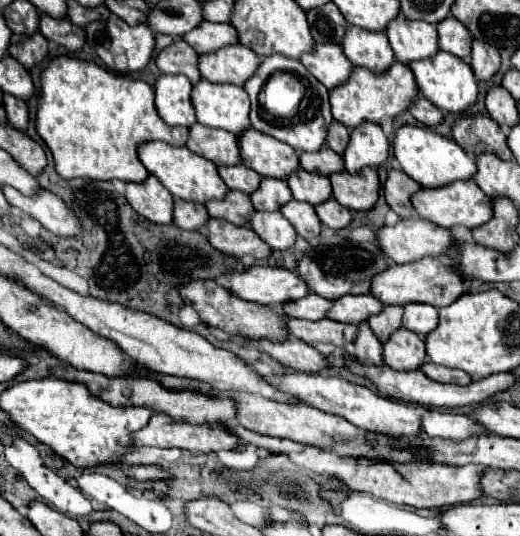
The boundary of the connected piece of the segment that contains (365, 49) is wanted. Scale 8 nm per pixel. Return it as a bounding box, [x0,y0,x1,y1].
[342,25,394,71]

